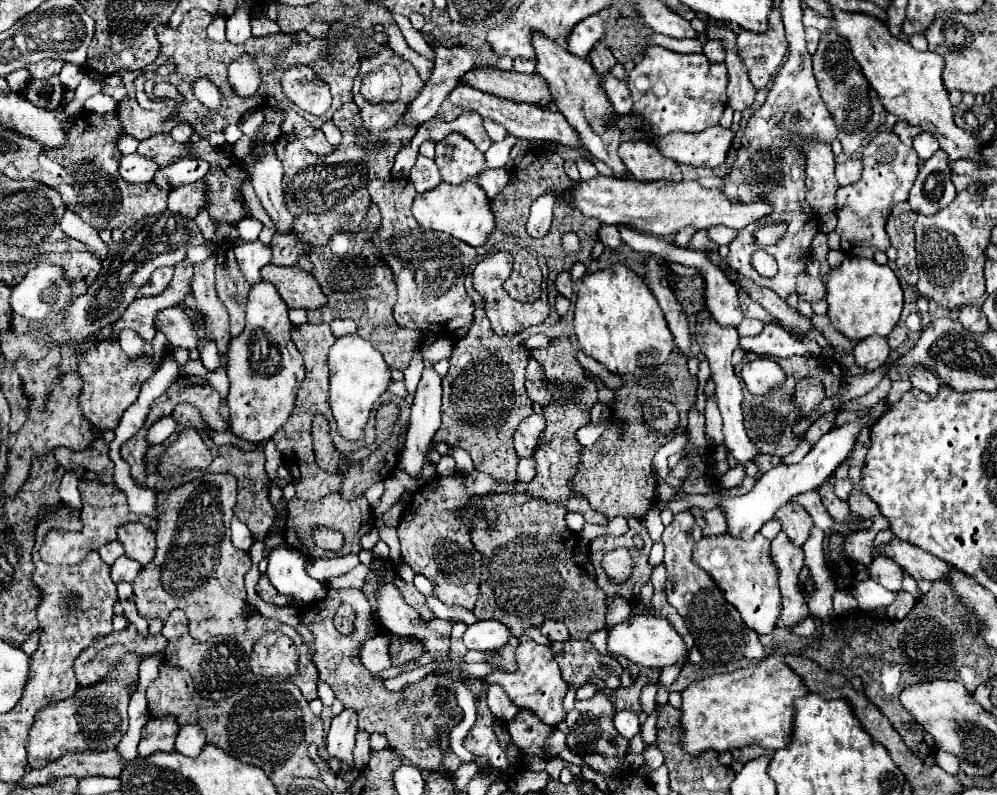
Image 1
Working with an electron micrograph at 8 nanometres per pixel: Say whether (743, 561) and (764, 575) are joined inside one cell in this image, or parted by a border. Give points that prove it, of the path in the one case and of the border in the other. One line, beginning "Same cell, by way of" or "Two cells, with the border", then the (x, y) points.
Same cell, by way of (757, 575)

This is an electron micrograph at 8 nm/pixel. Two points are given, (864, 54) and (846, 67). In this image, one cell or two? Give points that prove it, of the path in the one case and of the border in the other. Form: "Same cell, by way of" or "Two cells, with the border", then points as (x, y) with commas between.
Two cells, with the border (841, 37), (849, 42), (849, 47), (855, 61), (859, 64), (867, 81), (871, 84)

